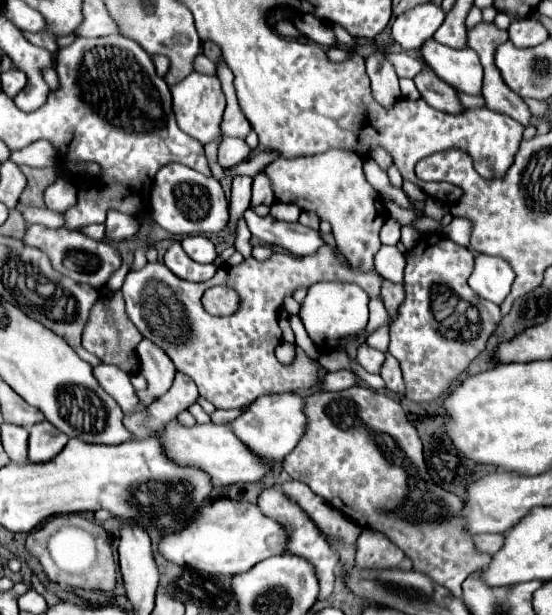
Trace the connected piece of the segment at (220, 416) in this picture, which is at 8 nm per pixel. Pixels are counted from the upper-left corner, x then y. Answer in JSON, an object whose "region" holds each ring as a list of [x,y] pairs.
{"region":[[[217,409],[213,415],[211,415],[211,421],[213,423],[225,423],[225,421],[231,421],[235,417],[239,417],[243,413],[243,409],[233,409],[233,411],[221,411]]]}

